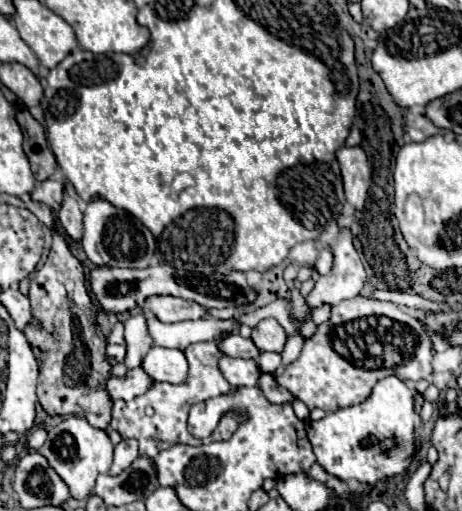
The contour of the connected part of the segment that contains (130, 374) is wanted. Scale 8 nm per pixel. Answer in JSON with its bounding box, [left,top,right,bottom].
[105,368,153,400]

